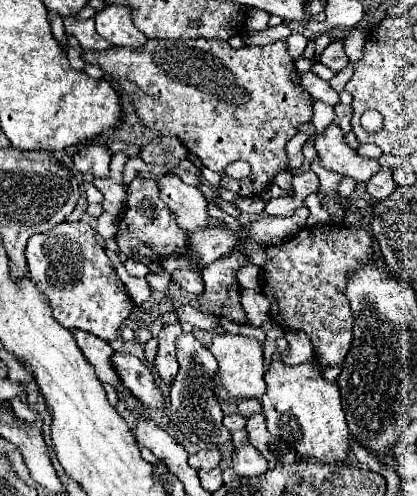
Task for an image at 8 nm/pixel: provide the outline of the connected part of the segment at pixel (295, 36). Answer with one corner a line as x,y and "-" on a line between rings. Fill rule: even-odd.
292,33
286,41
288,41
288,51
290,51
290,55
292,55
294,59
302,57
302,51
304,51
304,47
306,47
306,43
308,43
308,37
302,35
302,33

